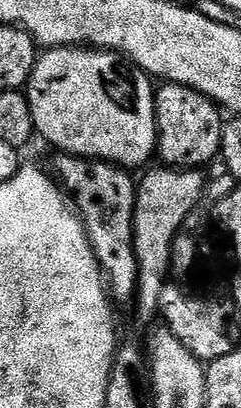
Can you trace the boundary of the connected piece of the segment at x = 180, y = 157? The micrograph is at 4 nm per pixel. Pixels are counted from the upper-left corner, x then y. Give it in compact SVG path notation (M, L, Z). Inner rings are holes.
M162 84L155 93L157 120L156 156L174 169L201 169L218 160L223 139L223 113L218 105L199 91L182 85Z

